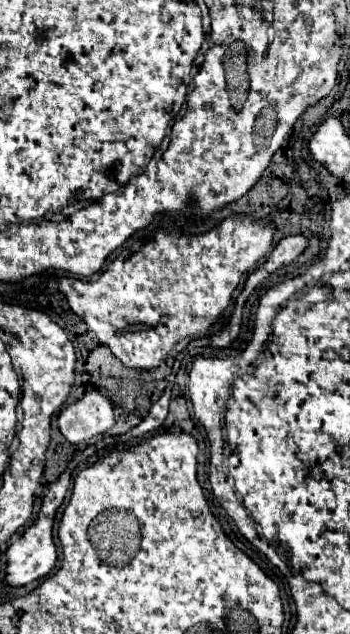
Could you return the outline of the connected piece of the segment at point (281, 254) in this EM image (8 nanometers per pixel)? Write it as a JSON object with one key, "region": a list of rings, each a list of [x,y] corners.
{"region":[[[286,236],[278,242],[278,246],[274,248],[274,252],[268,256],[268,260],[264,262],[264,270],[274,272],[282,266],[292,264],[304,250],[308,248],[308,238],[304,236]]]}

